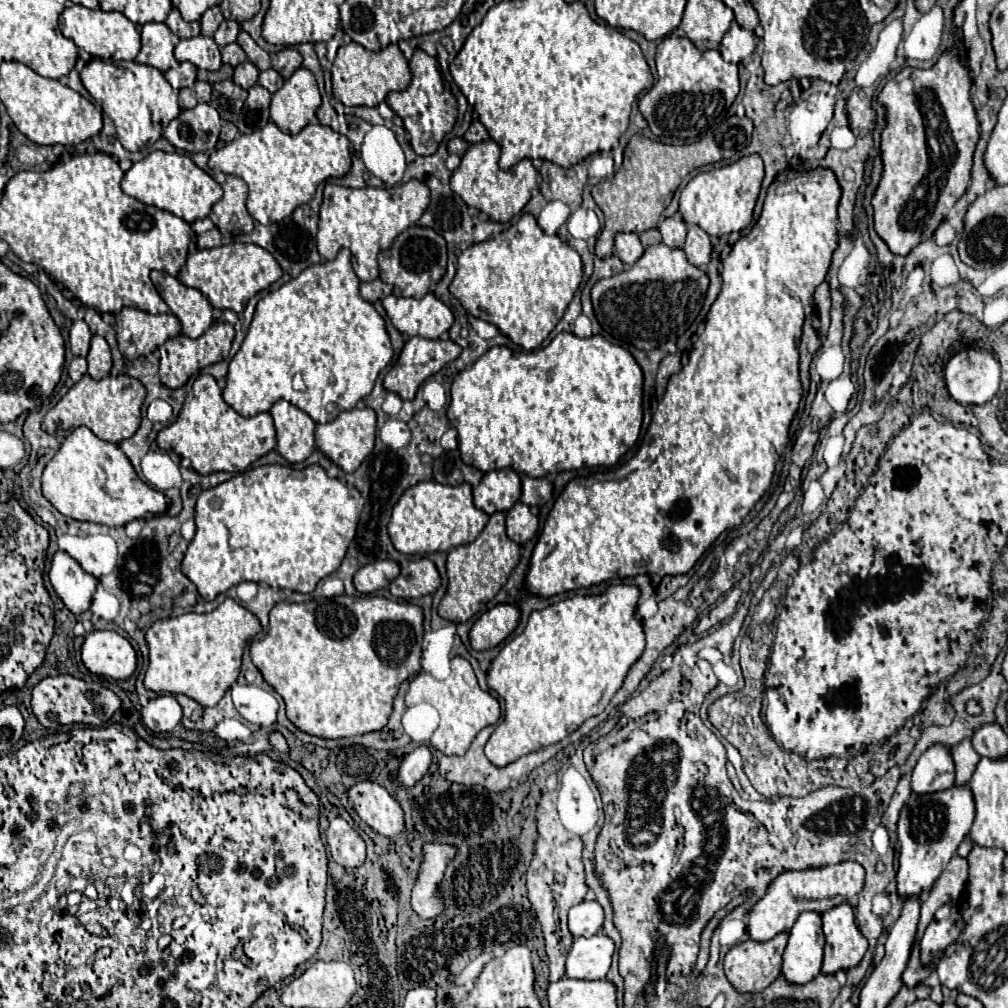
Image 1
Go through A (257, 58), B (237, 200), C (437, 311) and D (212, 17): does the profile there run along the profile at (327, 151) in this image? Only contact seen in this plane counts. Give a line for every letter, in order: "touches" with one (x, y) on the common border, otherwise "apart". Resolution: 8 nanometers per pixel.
A: apart
B: touches (247, 193)
C: apart
D: apart

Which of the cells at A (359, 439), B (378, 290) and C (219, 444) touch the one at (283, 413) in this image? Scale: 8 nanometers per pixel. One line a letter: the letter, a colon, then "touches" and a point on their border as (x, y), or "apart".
A: touches (314, 437)
B: apart
C: touches (274, 428)

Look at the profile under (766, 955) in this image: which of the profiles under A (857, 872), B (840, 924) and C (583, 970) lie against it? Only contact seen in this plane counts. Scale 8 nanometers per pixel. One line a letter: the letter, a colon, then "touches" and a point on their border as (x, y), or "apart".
A: touches (768, 939)
B: apart
C: apart

